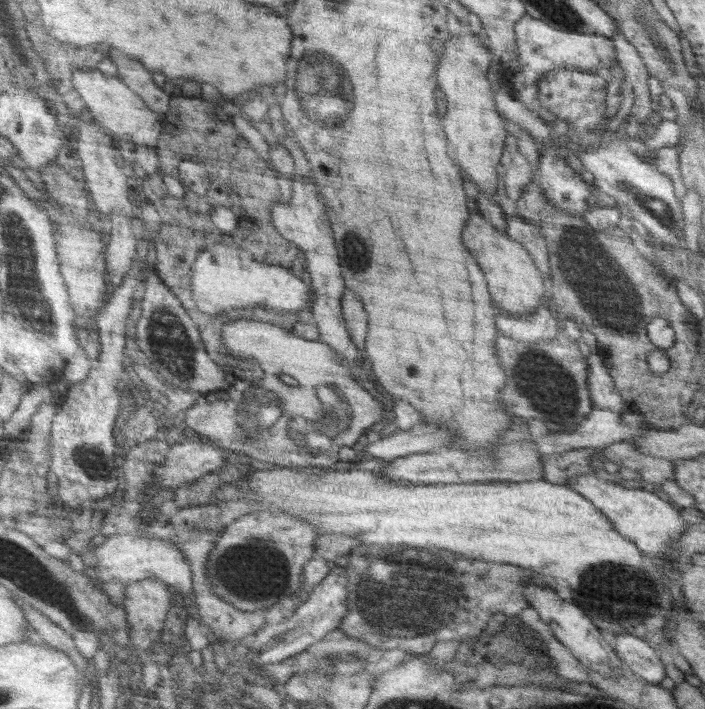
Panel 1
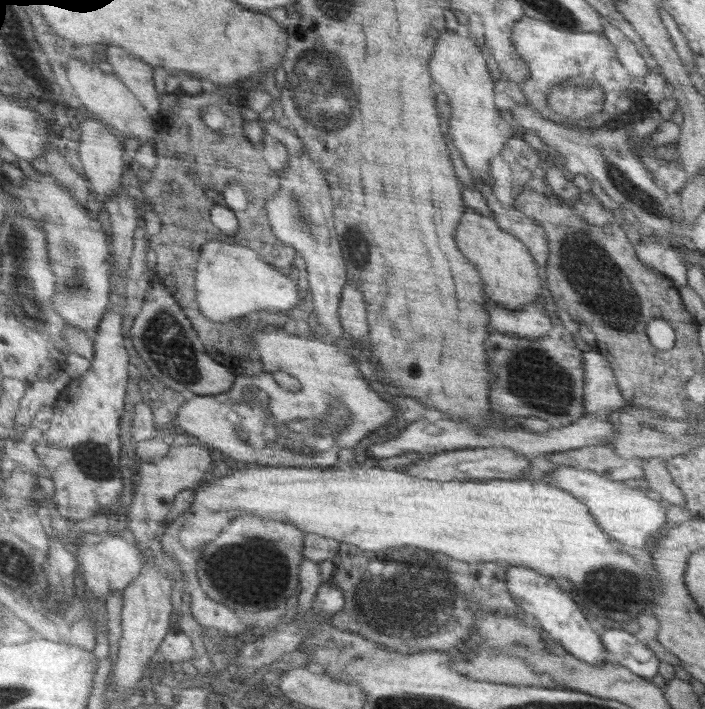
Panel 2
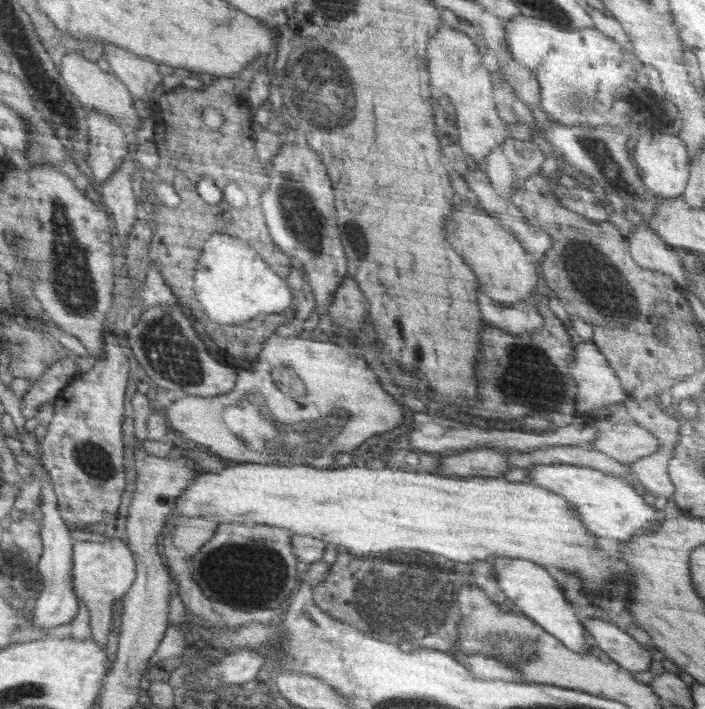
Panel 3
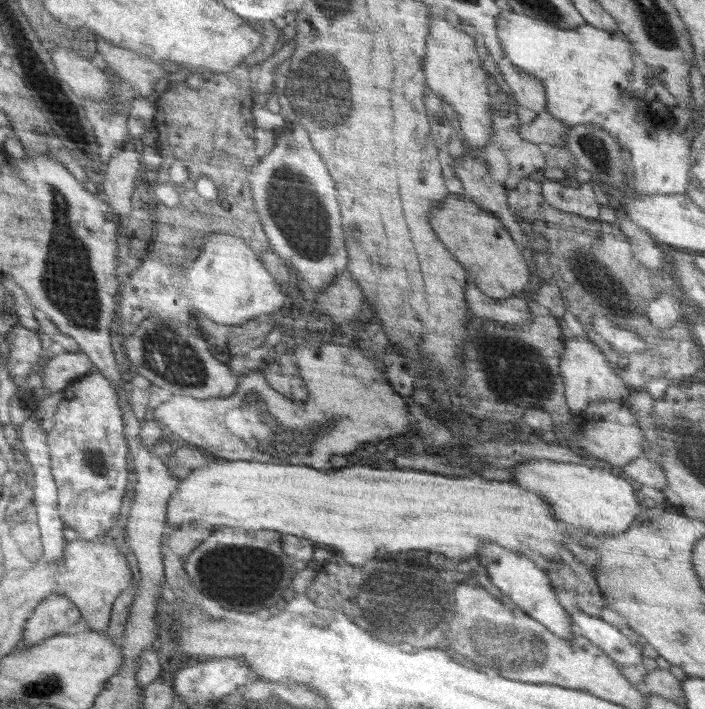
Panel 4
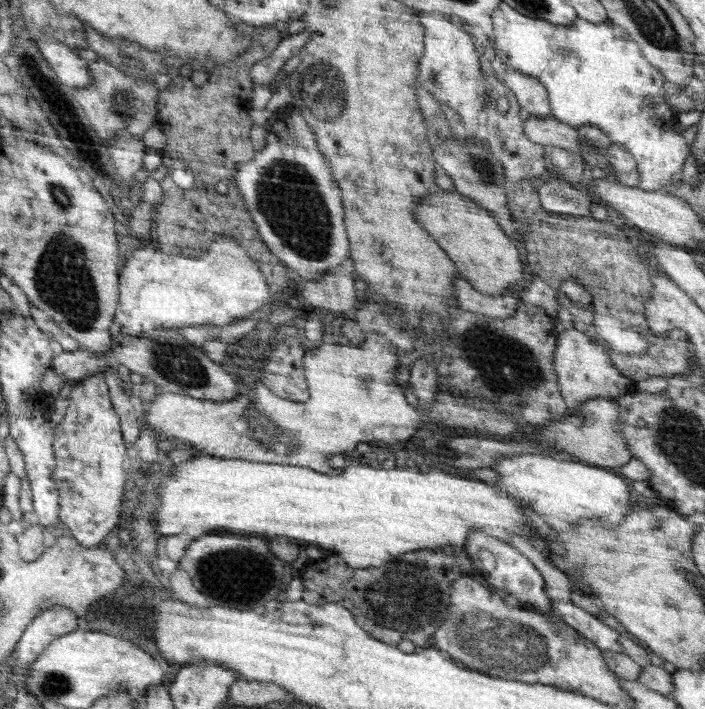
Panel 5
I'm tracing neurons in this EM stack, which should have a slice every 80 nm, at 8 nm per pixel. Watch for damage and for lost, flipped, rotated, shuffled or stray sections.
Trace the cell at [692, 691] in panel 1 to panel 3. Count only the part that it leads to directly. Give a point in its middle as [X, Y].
[671, 690]

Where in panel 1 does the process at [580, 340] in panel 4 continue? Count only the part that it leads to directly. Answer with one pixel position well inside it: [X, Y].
[602, 388]

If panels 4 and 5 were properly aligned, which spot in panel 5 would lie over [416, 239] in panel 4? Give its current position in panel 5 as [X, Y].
[416, 239]

